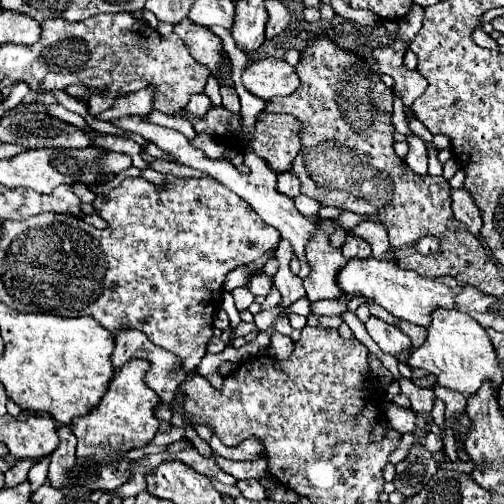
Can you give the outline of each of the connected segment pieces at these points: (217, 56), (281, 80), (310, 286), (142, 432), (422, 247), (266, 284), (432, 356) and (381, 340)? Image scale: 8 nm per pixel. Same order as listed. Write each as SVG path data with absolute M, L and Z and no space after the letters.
M188 18L182 20L178 26L174 26L174 32L184 40L192 58L204 64L210 70L210 74L220 82L222 106L230 112L238 112L240 98L234 92L232 64L228 64L228 56L224 52L222 40L216 34L212 34L208 28L198 26Z
M264 58L246 66L242 74L244 86L258 98L270 100L276 96L290 96L298 88L298 76L284 60Z
M318 218L316 230L306 244L310 274L304 278L304 288L306 288L306 296L312 302L342 296L342 290L336 284L336 274L338 274L338 268L346 264L342 250L332 246L330 234L320 226L320 222L322 220Z
M136 358L128 360L110 382L98 412L90 416L76 416L72 420L72 430L78 438L76 448L76 466L72 470L72 480L84 484L92 490L114 490L130 478L130 462L118 462L120 452L128 452L132 448L144 448L158 432L160 422L156 418L156 406L160 404L158 394L146 384L146 374L150 370L150 362Z
M422 236L414 242L414 250L424 256L432 256L440 250L440 240L436 236Z
M256 274L254 280L248 282L248 288L254 296L266 296L272 288L272 278L270 276L264 276L264 274Z
M436 308L432 322L428 326L426 342L410 356L410 368L424 368L438 376L438 384L458 390L462 394L474 394L484 380L492 380L496 388L502 384L502 370L498 368L498 358L490 346L486 330L468 314L458 310Z
M370 316L366 320L366 330L372 336L372 340L380 346L380 350L386 354L396 356L402 350L410 348L410 338L406 334L402 334L396 326L392 326L376 316Z

